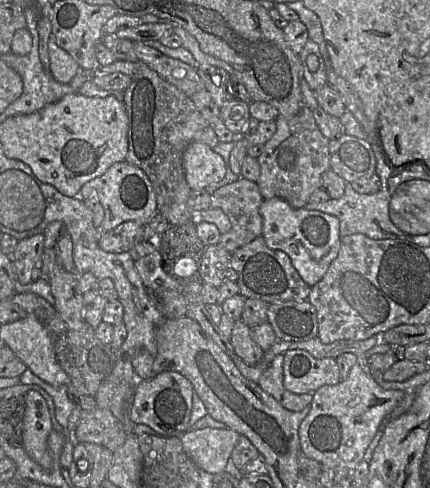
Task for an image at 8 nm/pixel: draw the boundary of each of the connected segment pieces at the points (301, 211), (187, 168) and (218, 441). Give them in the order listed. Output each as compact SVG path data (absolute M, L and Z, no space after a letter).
M277 197L264 199L260 206L260 214L263 219L262 236L267 246L285 252L307 285L312 287L319 282L340 249L339 219L306 207L294 208L287 201Z
M202 142L190 143L183 153L183 168L192 190L205 189L221 181L226 175L223 157Z
M202 428L184 432L180 439L188 457L203 471L225 471L240 434L229 428Z

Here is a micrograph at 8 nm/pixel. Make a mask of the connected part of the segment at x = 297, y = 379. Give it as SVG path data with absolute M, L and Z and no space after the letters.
M302 349L284 353L284 387L295 394L314 393L324 385L336 385L341 381L336 358L315 358Z

